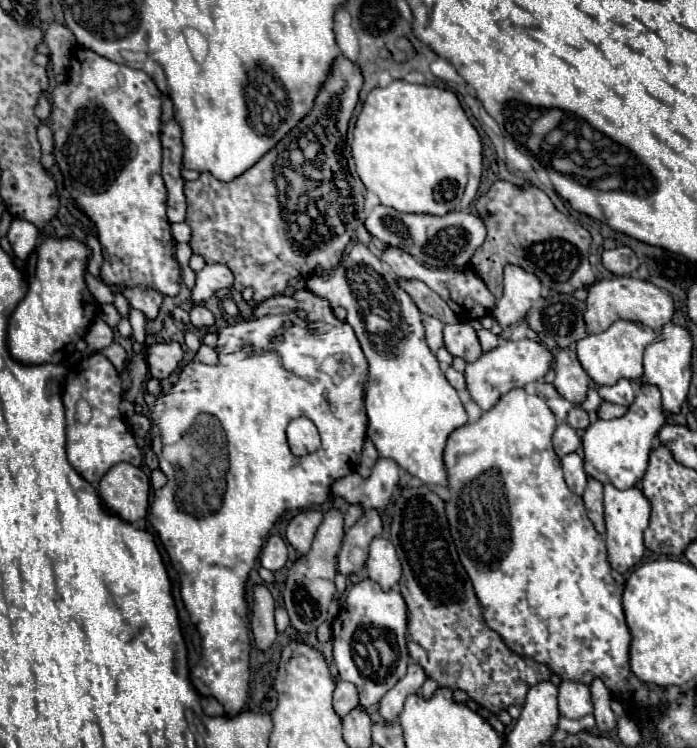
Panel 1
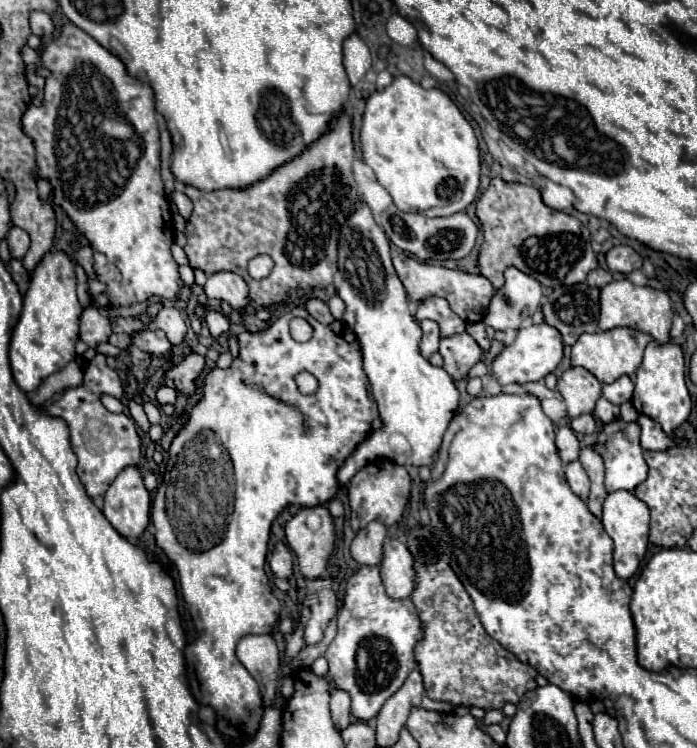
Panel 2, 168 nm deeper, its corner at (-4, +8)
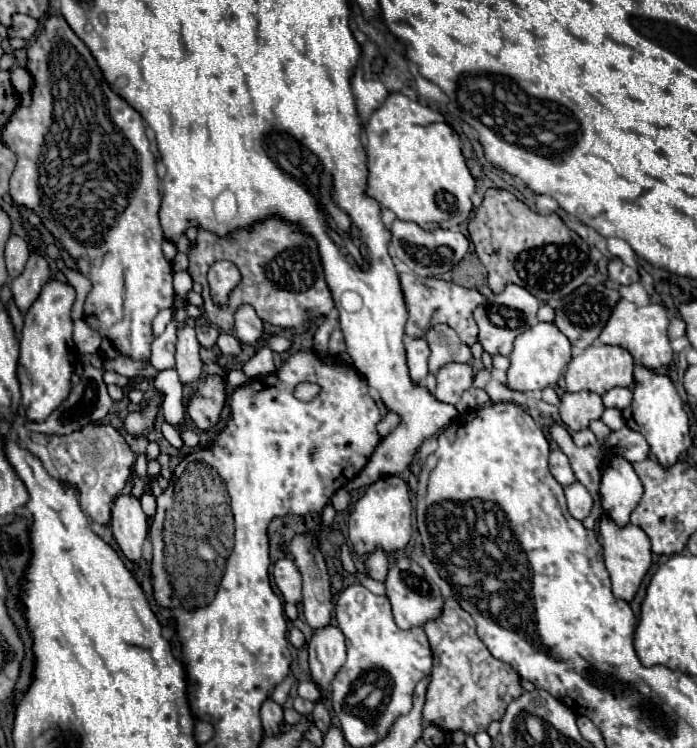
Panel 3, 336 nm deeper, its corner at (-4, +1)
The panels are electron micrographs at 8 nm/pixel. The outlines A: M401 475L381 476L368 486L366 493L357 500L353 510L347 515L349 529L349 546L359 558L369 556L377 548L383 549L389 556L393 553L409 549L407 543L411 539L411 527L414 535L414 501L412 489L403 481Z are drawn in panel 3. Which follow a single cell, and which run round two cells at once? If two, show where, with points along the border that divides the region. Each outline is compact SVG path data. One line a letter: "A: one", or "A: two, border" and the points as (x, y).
A: one

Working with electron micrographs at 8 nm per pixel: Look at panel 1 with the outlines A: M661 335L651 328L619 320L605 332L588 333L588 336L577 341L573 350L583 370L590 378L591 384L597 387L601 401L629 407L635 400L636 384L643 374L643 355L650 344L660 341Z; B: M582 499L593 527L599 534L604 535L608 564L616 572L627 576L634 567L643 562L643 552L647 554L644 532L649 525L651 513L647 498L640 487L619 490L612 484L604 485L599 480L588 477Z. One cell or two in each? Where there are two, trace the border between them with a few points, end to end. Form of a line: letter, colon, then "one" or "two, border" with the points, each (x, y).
A: two, border (635, 382), (622, 378), (612, 385), (597, 387)
B: two, border (604, 485), (603, 510), (604, 534)

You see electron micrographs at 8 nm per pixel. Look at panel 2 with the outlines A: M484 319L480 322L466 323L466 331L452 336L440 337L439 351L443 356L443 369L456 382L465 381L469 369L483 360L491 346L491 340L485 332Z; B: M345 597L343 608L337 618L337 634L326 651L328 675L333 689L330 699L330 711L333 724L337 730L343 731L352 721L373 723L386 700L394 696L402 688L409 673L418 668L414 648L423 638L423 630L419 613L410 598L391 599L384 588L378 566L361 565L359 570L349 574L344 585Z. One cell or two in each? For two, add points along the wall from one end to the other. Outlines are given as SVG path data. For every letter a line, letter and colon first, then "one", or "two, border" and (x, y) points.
A: two, border (466, 330), (475, 342), (485, 353)
B: two, border (333, 687), (339, 687), (347, 692), (350, 698), (352, 720)

